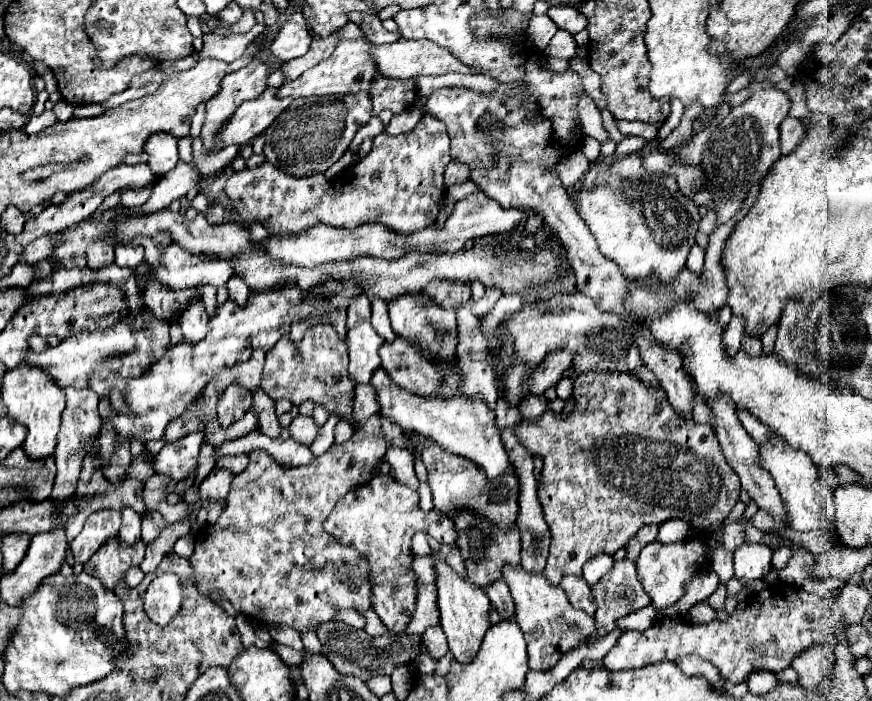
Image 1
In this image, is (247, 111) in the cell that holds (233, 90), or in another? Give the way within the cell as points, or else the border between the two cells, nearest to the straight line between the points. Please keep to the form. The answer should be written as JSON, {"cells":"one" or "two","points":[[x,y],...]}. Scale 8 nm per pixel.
{"cells":"two","points":[[222,123],[227,117],[232,116],[237,110],[237,105],[241,104],[241,101],[253,100],[261,96],[261,93],[266,89]]}

